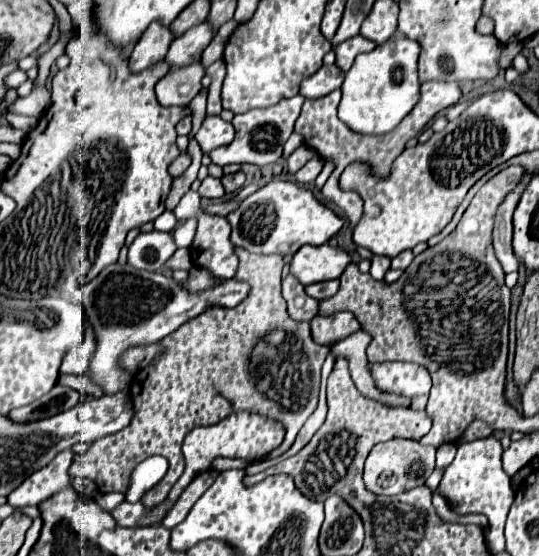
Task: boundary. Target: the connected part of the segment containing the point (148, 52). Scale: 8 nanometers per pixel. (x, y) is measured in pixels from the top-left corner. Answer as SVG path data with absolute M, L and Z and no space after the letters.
M151 24L147 32L143 32L143 38L135 44L131 56L129 56L129 68L133 74L143 72L145 68L155 66L161 62L169 50L169 44L173 42L173 34L169 28L163 28L161 24Z

